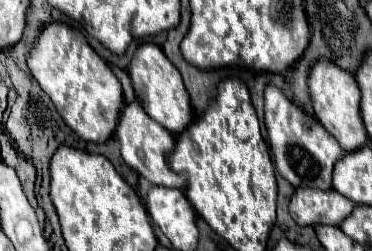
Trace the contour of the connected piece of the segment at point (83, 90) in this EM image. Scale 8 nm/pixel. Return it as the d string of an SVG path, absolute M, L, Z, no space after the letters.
M65 23L45 27L27 57L31 75L51 97L63 121L85 141L105 143L115 135L123 107L123 89L111 67L89 47L85 37Z

